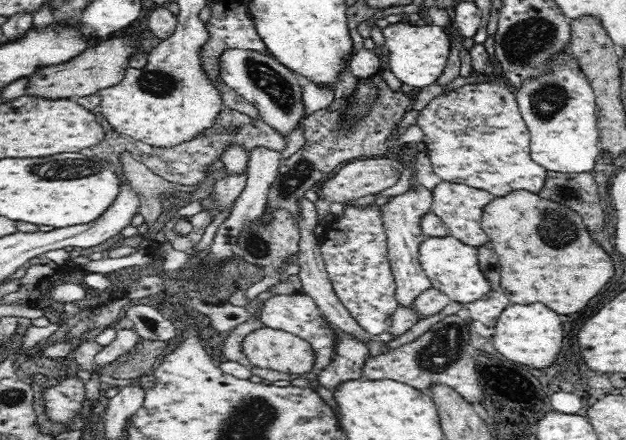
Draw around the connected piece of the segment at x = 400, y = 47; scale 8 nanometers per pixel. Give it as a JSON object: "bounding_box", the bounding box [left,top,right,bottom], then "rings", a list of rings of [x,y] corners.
{"bounding_box":[383,18,452,88],"rings":[[[393,18],[388,27],[383,30],[386,38],[385,46],[388,48],[389,70],[400,82],[422,88],[435,84],[443,76],[447,61],[451,55],[452,44],[446,27],[433,24],[411,25],[407,18]]]}

